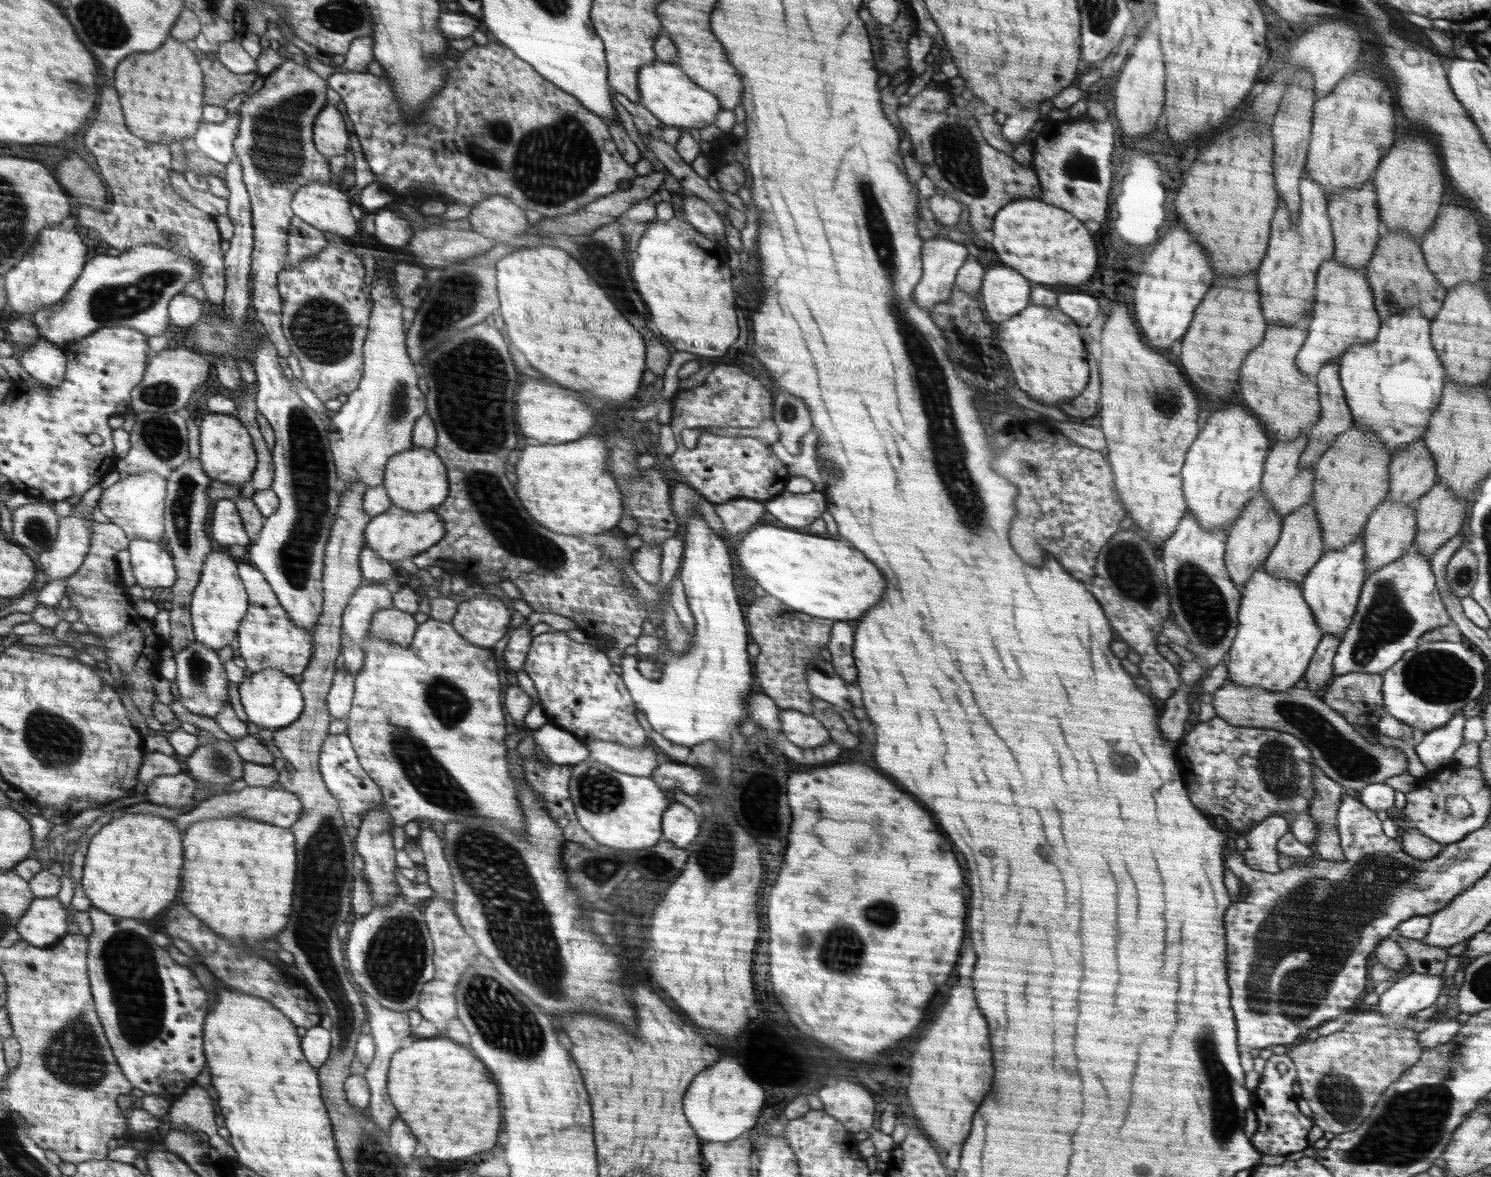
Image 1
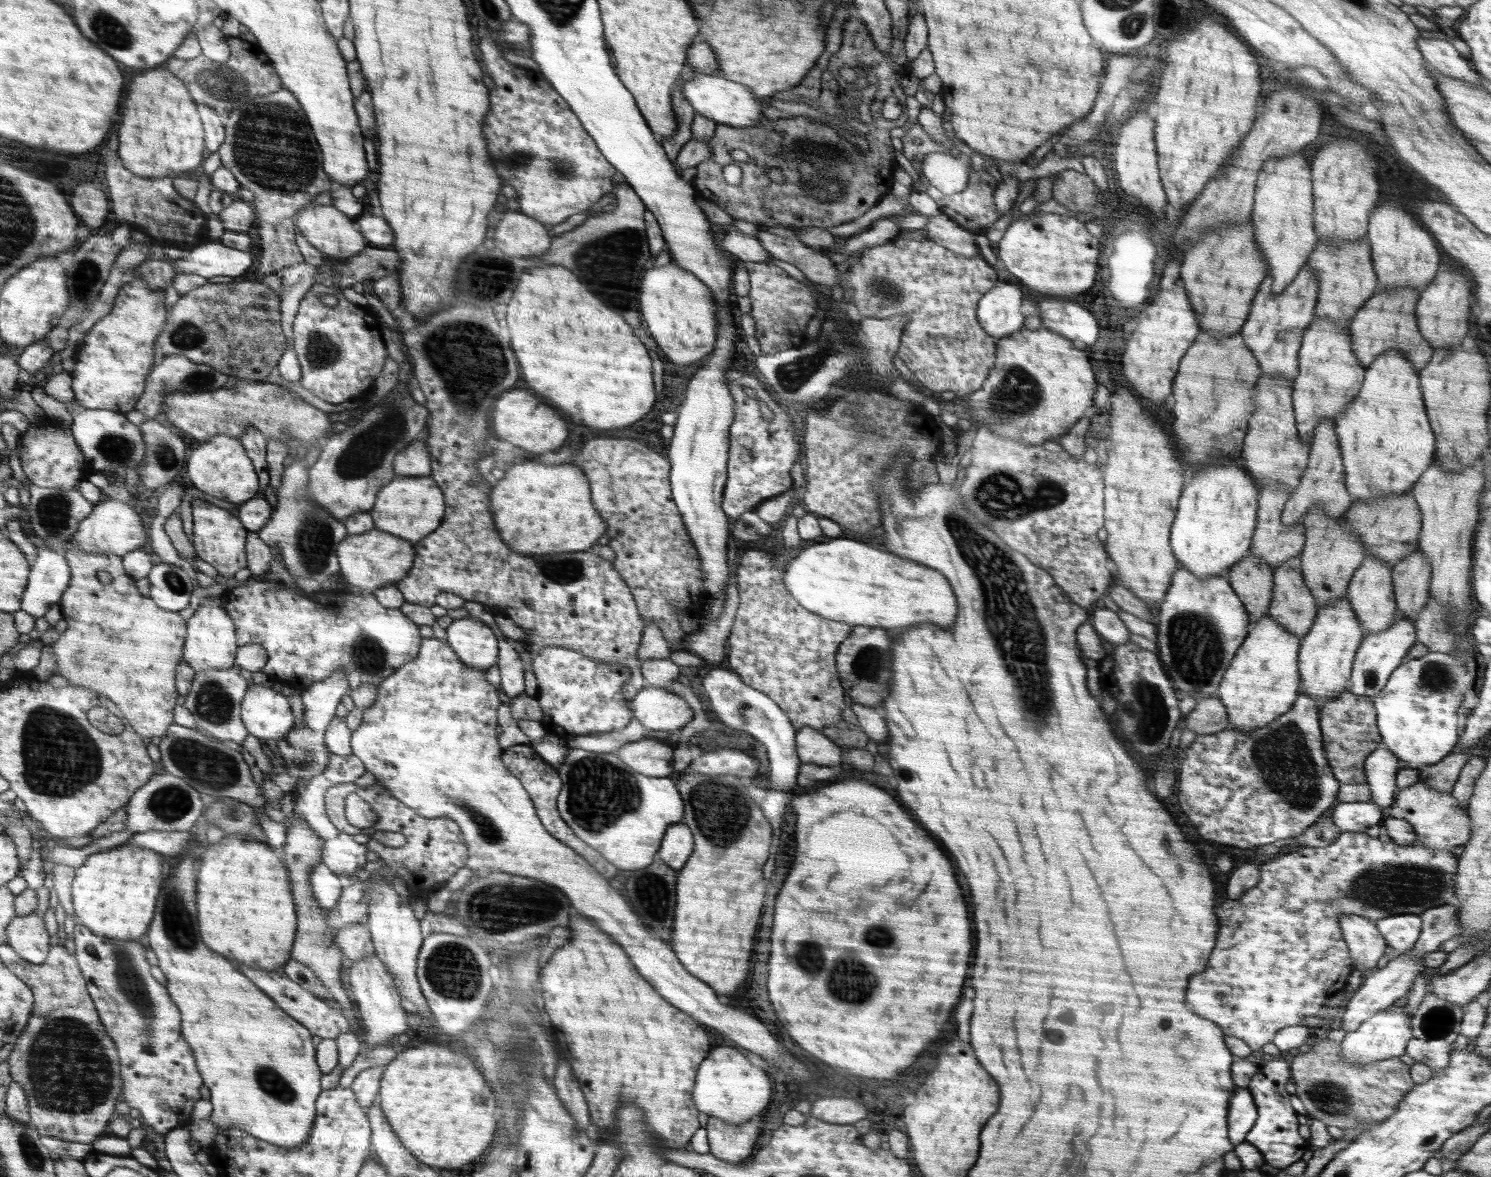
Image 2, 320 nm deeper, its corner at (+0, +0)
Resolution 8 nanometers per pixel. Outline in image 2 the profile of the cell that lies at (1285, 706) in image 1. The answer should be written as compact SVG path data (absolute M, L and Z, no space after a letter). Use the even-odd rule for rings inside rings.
M1217 694L1196 703L1195 708L1182 720L1182 727L1197 735L1216 734L1229 725L1227 708Z

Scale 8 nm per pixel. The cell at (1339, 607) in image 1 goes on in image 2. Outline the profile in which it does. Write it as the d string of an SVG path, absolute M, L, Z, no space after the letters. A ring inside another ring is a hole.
M1343 596L1337 600L1327 602L1317 615L1308 634L1301 639L1301 645L1298 653L1298 670L1300 675L1299 692L1308 694L1308 698L1316 700L1322 707L1326 702L1332 702L1334 698L1338 698L1346 689L1349 688L1349 678L1353 669L1353 660L1358 648L1363 641L1363 630L1361 624L1356 618L1355 611L1352 610L1349 598Z

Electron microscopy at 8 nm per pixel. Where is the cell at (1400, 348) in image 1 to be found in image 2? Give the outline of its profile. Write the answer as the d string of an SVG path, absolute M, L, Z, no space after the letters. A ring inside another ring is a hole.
M1387 350L1365 370L1360 392L1349 402L1345 412L1341 412L1335 419L1335 431L1342 451L1345 485L1354 500L1375 500L1381 496L1386 498L1409 493L1436 457L1436 436L1430 430L1418 376L1416 368L1412 367L1412 363L1401 350Z

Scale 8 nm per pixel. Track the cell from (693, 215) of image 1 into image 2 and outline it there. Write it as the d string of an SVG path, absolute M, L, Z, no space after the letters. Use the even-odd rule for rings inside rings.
M728 227L725 233L722 246L734 257L744 262L770 262L772 256L756 237L745 235L734 227Z

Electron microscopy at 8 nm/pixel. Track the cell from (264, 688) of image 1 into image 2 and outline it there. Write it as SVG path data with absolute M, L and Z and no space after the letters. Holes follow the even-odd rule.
M253 684L243 700L243 722L252 736L273 743L294 728L290 707L279 688Z

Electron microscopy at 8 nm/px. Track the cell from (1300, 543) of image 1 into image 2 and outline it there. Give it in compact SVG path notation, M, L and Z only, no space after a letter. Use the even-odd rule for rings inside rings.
M1300 554L1274 568L1272 592L1267 616L1279 622L1290 634L1295 634L1300 639L1304 638L1311 629L1318 610L1315 598L1304 583Z

